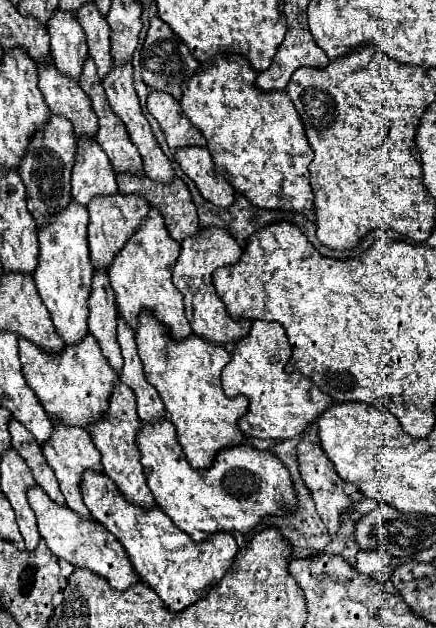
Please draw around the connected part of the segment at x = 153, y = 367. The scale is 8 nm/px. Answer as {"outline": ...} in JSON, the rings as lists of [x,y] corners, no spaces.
{"outline":[[[143,316],[143,324],[139,324],[139,332],[135,332],[135,340],[145,378],[159,392],[167,418],[173,422],[183,452],[195,470],[209,468],[223,448],[247,444],[237,422],[243,414],[247,414],[249,400],[245,396],[227,398],[223,394],[221,370],[231,362],[231,354],[223,346],[207,344],[193,334],[183,342],[167,340],[167,336],[163,336],[163,328],[159,328],[151,316]]]}

